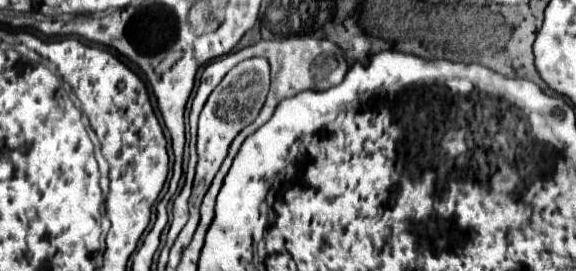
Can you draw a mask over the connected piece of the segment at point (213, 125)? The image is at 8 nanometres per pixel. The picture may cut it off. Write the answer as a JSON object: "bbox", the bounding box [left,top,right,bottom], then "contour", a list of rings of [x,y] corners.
{"bbox":[171,57,269,253],"contour":[[[253,57],[253,59],[247,59],[247,61],[241,61],[237,67],[233,67],[225,77],[223,81],[213,89],[213,93],[209,95],[203,111],[201,111],[201,117],[199,117],[198,130],[197,130],[197,175],[195,175],[195,181],[193,181],[193,193],[191,193],[191,199],[189,199],[189,221],[187,225],[183,227],[183,231],[179,233],[171,253],[181,253],[189,243],[191,243],[191,237],[199,225],[199,207],[201,207],[201,201],[215,177],[215,173],[219,171],[225,155],[227,155],[227,149],[231,145],[231,141],[235,139],[235,135],[247,127],[249,123],[255,121],[255,117],[259,115],[263,103],[265,103],[265,97],[267,97],[267,91],[269,91],[269,63],[261,57]]]}

